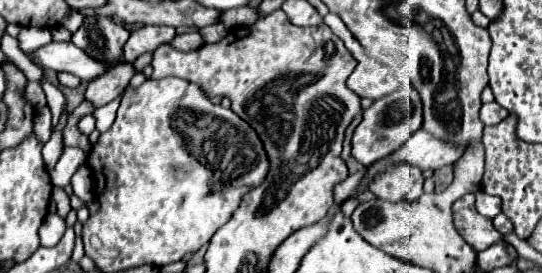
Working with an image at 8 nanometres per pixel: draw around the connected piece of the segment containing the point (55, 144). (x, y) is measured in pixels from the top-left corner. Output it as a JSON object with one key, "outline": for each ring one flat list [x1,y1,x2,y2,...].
{"outline":[[63,110,63,114,61,114,59,123,55,127,51,138,43,147,43,160,45,160,45,166,48,171,52,170,55,167,64,150,62,130,64,126,67,126,67,118,69,118,69,112,67,112,67,110]]}

